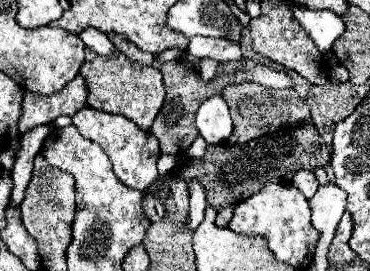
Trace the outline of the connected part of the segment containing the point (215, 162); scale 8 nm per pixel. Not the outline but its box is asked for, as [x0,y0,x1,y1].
[171,122,331,210]

